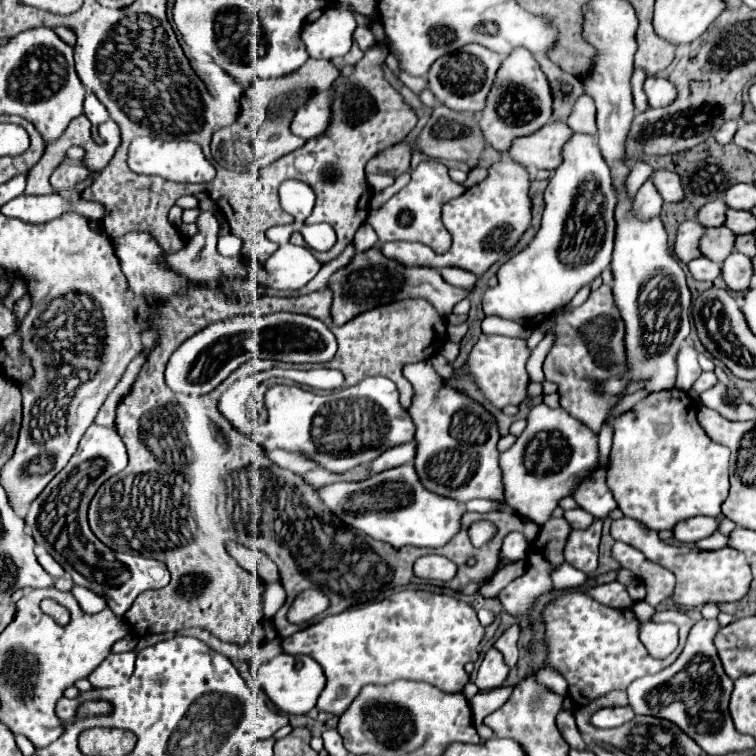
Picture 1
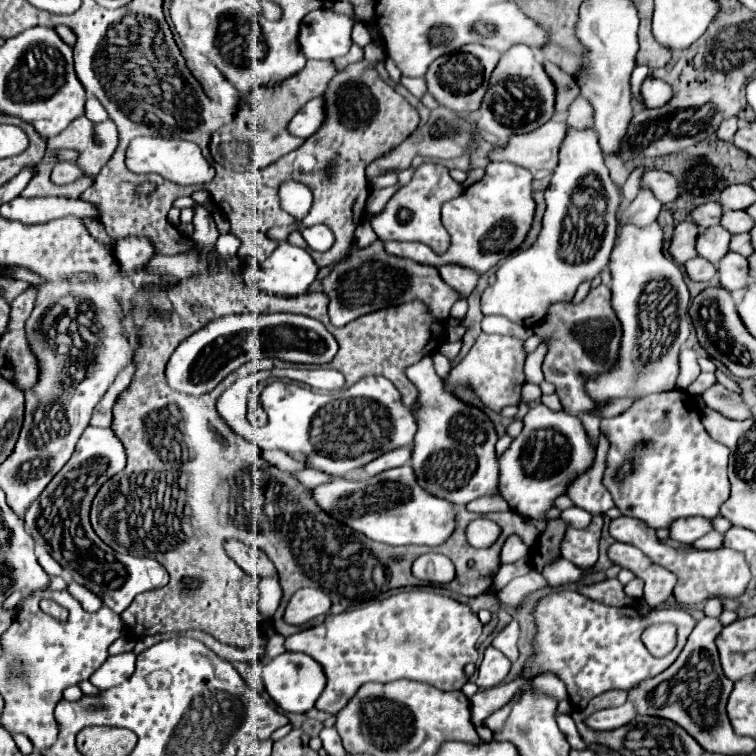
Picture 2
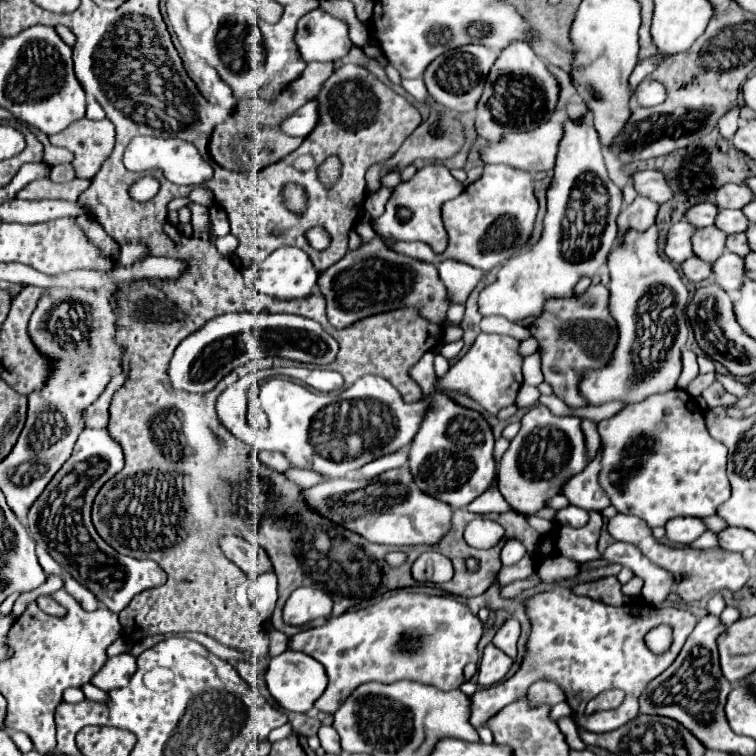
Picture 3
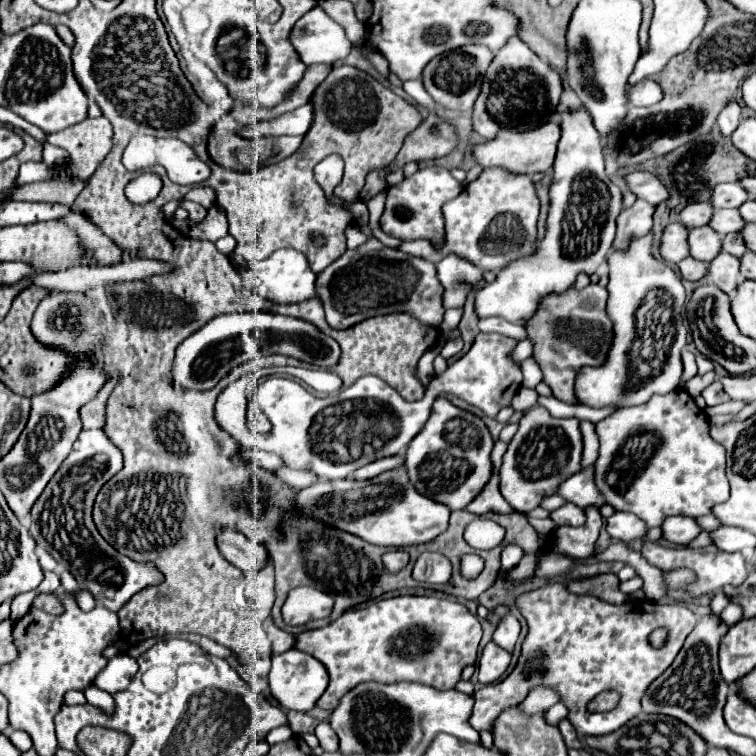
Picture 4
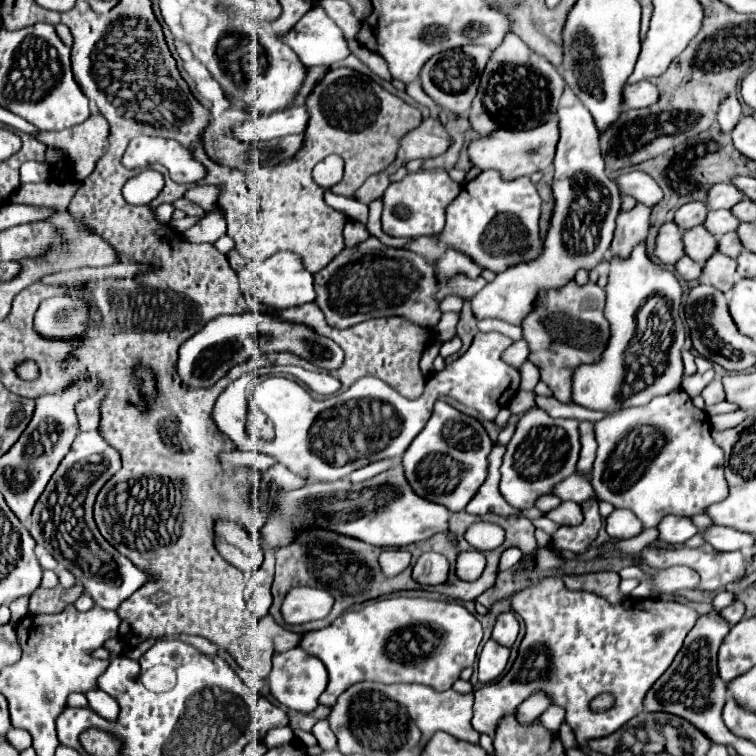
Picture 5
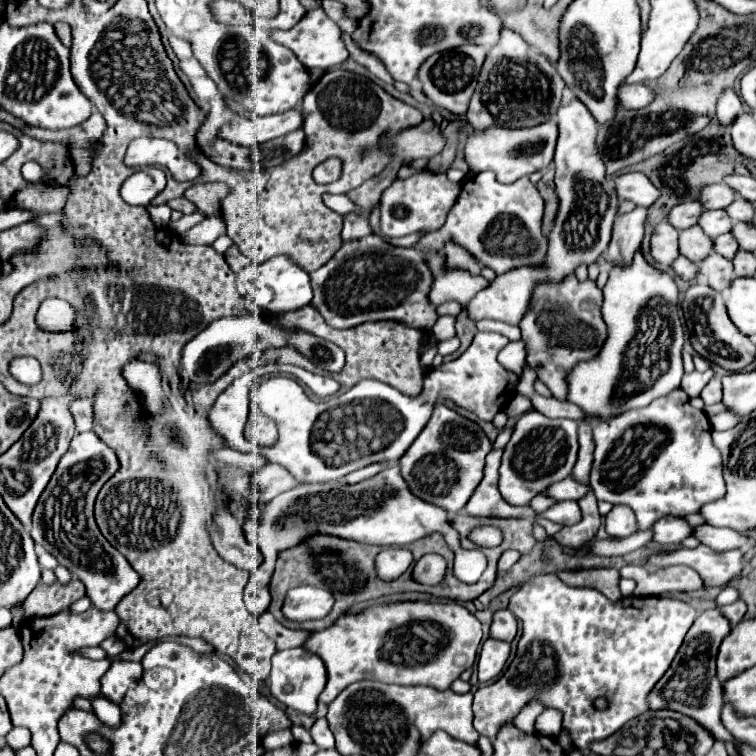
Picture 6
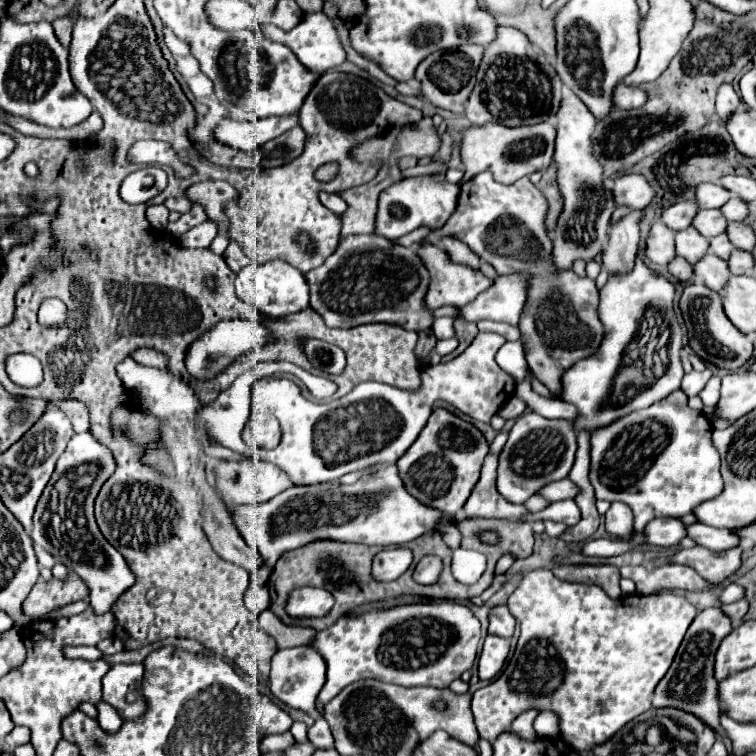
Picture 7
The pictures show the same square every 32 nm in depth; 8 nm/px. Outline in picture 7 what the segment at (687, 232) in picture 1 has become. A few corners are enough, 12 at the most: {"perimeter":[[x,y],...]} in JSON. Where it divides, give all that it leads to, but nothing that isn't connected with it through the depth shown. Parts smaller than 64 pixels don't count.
{"perimeter":[[656,222],[648,236],[648,258],[668,266],[676,258],[676,232]]}

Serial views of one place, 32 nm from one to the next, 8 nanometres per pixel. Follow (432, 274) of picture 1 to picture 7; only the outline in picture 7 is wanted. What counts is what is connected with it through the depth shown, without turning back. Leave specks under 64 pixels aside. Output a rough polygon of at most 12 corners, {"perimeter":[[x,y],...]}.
{"perimeter":[[344,238],[306,276],[332,328],[420,332],[430,276],[414,248]]}

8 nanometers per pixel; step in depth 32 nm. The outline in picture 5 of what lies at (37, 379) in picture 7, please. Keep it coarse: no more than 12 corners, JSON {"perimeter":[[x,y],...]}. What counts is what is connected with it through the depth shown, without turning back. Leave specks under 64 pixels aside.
{"perimeter":[[34,361],[16,367],[20,378],[32,381],[39,375]]}

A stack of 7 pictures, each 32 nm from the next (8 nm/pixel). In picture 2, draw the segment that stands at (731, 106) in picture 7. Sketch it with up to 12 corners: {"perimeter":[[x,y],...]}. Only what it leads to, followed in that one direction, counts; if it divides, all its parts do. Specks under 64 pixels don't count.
{"perimeter":[[736,118],[720,124],[716,136],[730,142],[736,134]]}

